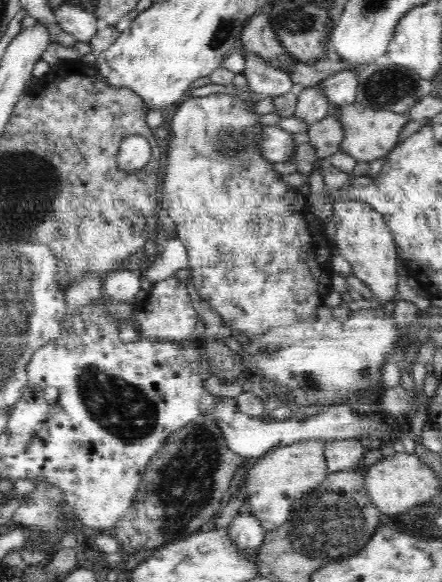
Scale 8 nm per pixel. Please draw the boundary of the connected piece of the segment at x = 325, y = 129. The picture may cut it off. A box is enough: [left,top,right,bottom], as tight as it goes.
[307,112,344,160]

